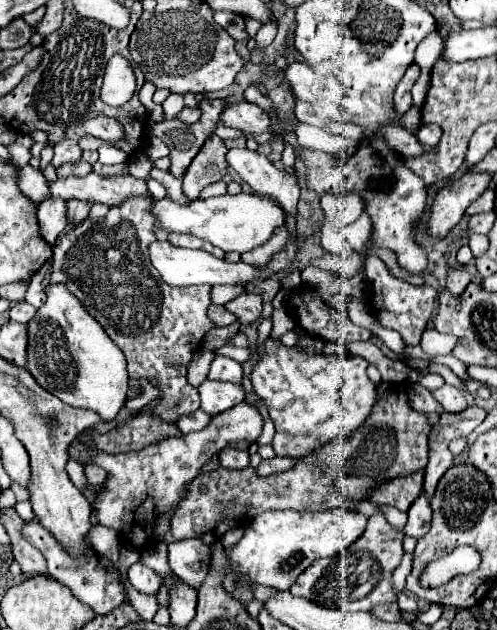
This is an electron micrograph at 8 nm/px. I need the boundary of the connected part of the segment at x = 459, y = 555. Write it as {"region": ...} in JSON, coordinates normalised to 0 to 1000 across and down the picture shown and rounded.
{"region":[[[946,867],[918,870],[909,879],[897,879],[893,886],[865,892],[845,914],[845,927],[861,933],[881,933],[901,921],[909,921],[913,914],[954,908],[962,895],[966,895],[966,879],[958,879],[958,873],[950,873]]]}

